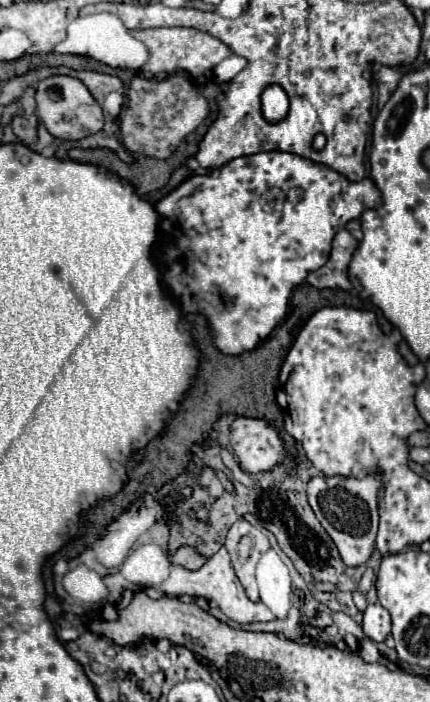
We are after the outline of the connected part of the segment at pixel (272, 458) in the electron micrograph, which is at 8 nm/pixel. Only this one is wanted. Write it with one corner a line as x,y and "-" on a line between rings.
237,417
231,423
231,447
247,473
263,473
285,461
283,439
267,419

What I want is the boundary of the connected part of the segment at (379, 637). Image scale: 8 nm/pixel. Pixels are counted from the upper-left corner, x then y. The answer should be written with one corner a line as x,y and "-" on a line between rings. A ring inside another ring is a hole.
379,603
367,605
367,609
363,613
363,631
373,641
385,641
391,633
389,611
385,607
381,607

